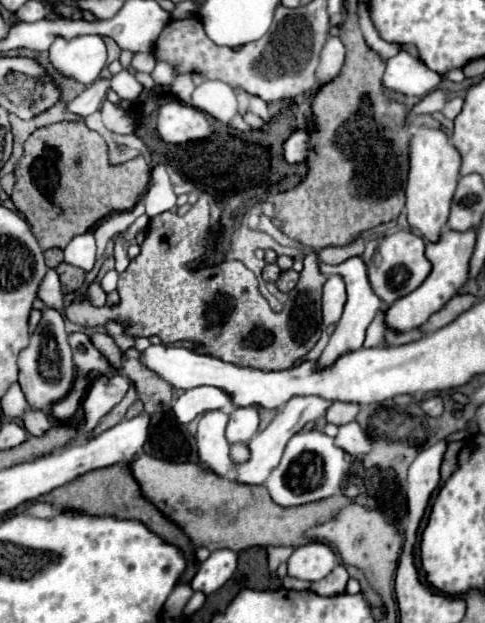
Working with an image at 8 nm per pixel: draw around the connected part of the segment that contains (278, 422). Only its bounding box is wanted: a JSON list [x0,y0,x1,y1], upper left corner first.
[235,396,329,484]

